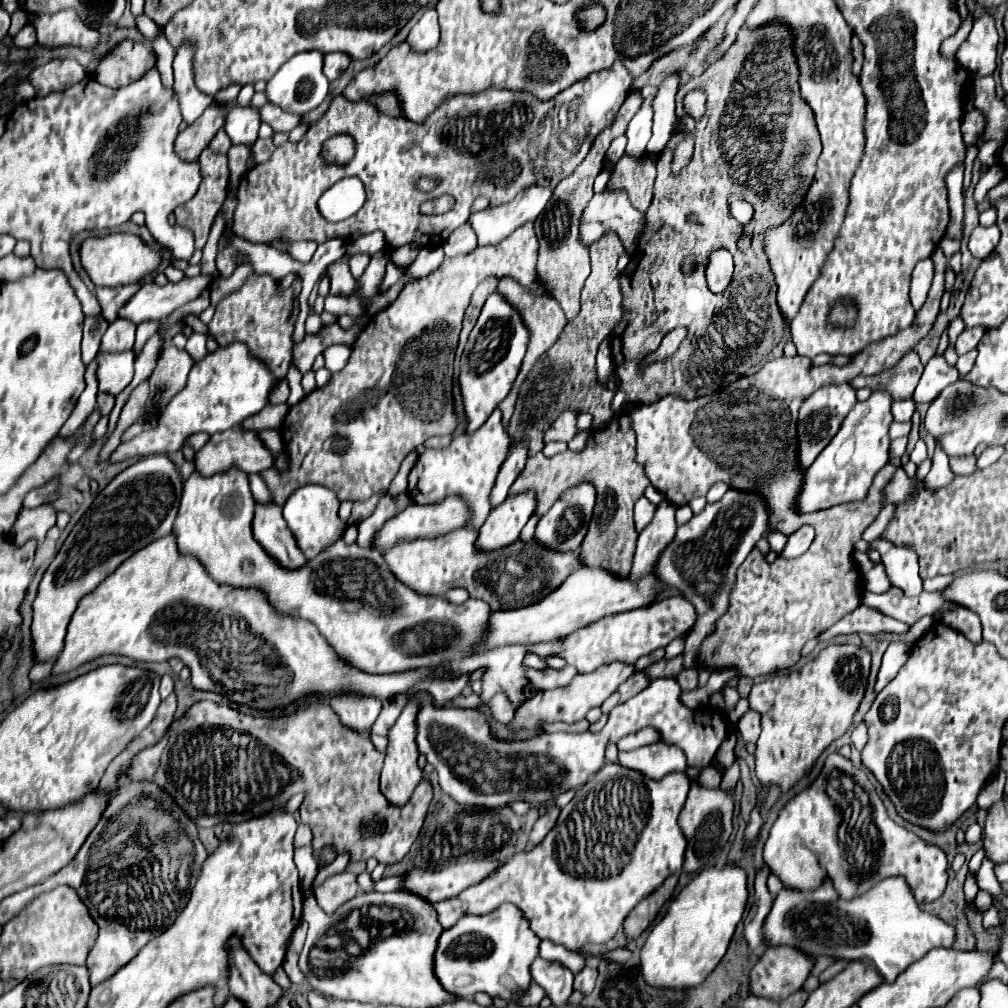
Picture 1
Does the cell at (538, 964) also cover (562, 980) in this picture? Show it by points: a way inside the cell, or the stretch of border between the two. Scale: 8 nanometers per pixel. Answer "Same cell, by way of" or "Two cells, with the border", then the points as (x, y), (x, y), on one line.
Same cell, by way of (546, 980)

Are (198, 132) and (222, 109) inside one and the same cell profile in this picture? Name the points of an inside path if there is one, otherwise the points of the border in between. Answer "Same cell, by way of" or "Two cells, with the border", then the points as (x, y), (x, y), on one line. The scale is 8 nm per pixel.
Same cell, by way of (205, 121)

